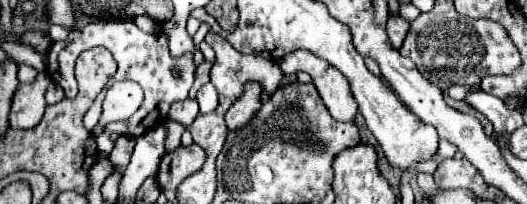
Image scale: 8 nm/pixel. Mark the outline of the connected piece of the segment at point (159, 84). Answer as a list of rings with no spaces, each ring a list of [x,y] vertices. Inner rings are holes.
[[[104,19],[104,21],[98,21],[98,23],[90,23],[82,29],[72,29],[68,39],[66,39],[66,45],[64,47],[56,47],[56,43],[52,43],[48,55],[46,55],[46,67],[48,67],[48,75],[50,75],[50,69],[52,69],[52,79],[64,89],[66,97],[72,99],[76,97],[78,93],[78,85],[76,85],[76,77],[74,77],[74,63],[78,59],[78,55],[84,51],[84,49],[90,49],[92,45],[104,45],[114,57],[116,57],[116,63],[118,63],[118,71],[116,75],[110,79],[110,83],[106,87],[110,87],[112,83],[116,81],[124,81],[124,79],[132,79],[136,81],[142,91],[144,91],[144,101],[140,105],[140,109],[126,121],[120,121],[120,123],[108,123],[104,127],[104,131],[98,135],[98,151],[102,157],[108,157],[110,151],[112,151],[112,143],[110,143],[110,135],[112,133],[118,133],[118,135],[128,135],[128,137],[138,137],[142,133],[146,133],[148,129],[152,129],[156,125],[156,121],[162,121],[166,115],[168,115],[168,109],[170,109],[170,103],[174,101],[182,101],[188,97],[188,91],[194,83],[194,63],[192,63],[192,55],[184,55],[184,57],[178,57],[174,59],[170,55],[170,59],[166,57],[166,51],[168,51],[168,45],[166,45],[166,37],[162,33],[144,33],[140,31],[132,19]],[[172,71],[178,71],[178,77],[172,75]]]

